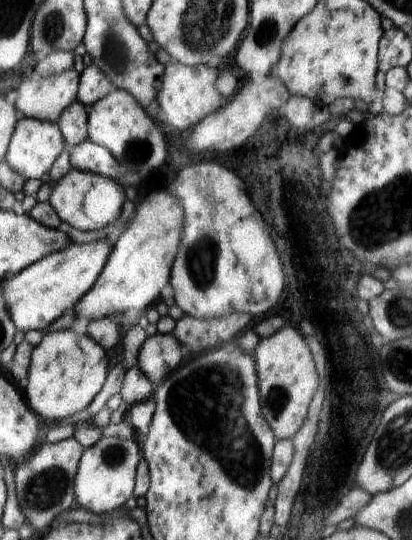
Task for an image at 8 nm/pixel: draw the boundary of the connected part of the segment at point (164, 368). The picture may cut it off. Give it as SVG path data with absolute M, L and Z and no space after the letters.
M173 334L147 336L139 353L138 366L146 374L154 386L158 386L174 368L178 368L182 360L180 344Z

